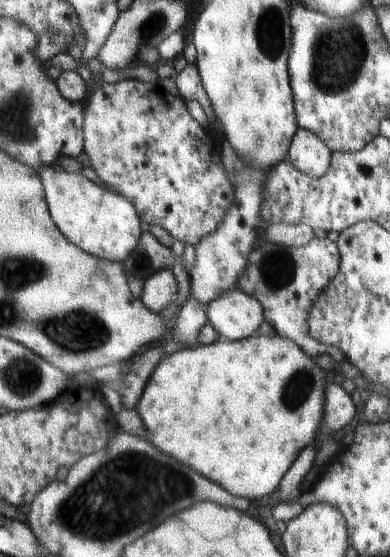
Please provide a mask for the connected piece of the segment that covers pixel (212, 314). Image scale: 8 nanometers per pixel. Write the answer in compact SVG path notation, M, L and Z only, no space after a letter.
M237 287L224 291L206 305L207 319L220 336L230 341L249 338L264 320L263 305Z

